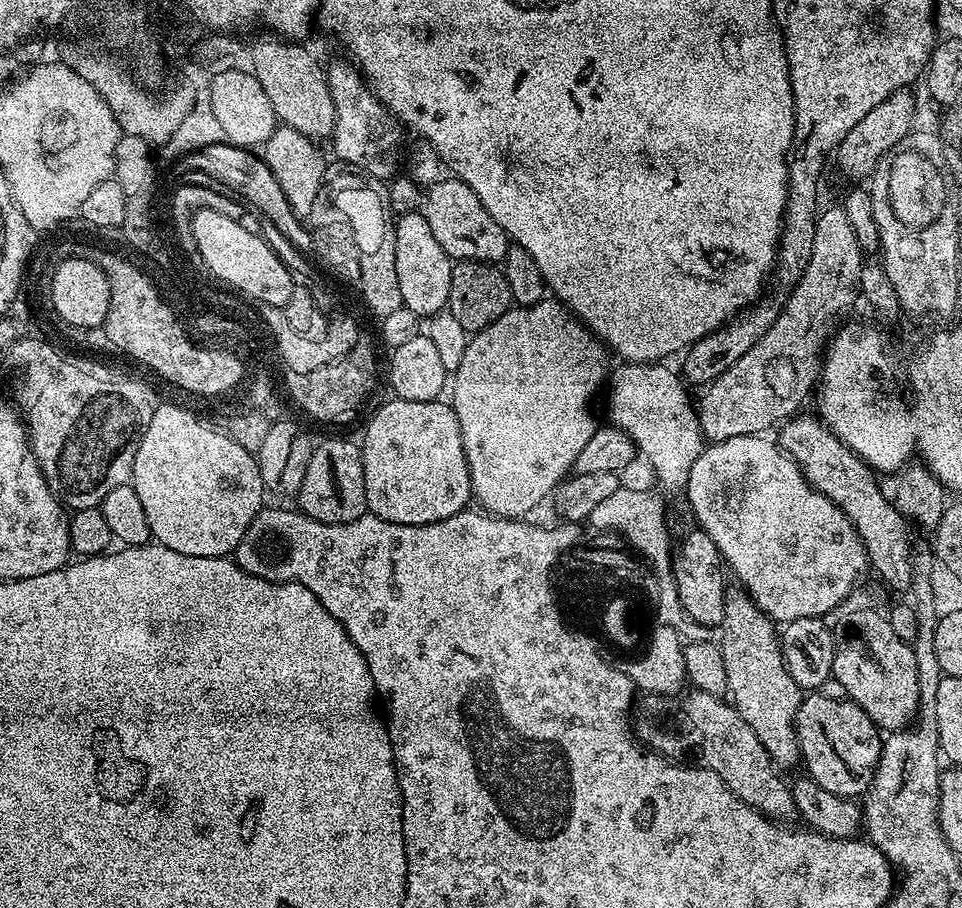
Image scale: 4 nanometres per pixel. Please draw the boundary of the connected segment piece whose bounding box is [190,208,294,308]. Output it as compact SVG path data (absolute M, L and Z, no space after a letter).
M205 208L191 213L190 221L203 267L209 268L218 279L225 280L229 289L243 294L249 301L269 304L274 308L281 308L292 297L293 273L262 235L238 226L238 222L226 218L226 214Z

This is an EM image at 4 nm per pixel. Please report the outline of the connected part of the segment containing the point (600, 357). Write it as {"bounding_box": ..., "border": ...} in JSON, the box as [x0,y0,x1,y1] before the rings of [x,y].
{"bounding_box":[450,298,610,517],"border":[[[545,298],[539,300],[537,304],[527,306],[513,306],[501,314],[494,323],[475,333],[469,339],[466,354],[462,354],[462,362],[454,373],[453,380],[456,381],[453,384],[451,381],[450,384],[450,392],[452,388],[450,403],[456,412],[458,426],[462,430],[462,446],[470,470],[472,495],[475,503],[480,503],[477,505],[483,511],[494,516],[527,517],[529,515],[527,512],[531,508],[538,507],[543,500],[547,501],[555,492],[556,487],[560,485],[561,480],[565,479],[575,469],[578,454],[586,447],[586,442],[590,442],[590,438],[594,438],[598,427],[596,416],[592,413],[592,399],[595,398],[596,391],[600,387],[600,391],[605,387],[606,377],[610,372],[607,355],[609,356],[609,353],[606,351],[605,345],[599,339],[594,338],[590,329],[577,320],[575,315],[555,298]]]}

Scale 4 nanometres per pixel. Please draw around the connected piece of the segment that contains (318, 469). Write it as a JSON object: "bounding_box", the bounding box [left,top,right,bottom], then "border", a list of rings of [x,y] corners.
{"bounding_box":[294,440,368,524],"border":[[[324,440],[321,444],[317,443],[306,466],[306,478],[302,478],[302,486],[294,500],[299,511],[318,522],[345,524],[365,516],[368,503],[366,482],[362,478],[360,444],[352,440]]]}

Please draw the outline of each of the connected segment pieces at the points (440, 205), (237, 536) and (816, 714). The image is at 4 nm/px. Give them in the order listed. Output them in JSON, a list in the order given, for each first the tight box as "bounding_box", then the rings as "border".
[{"bounding_box":[422,178,510,266],"border":[[[455,178],[439,179],[427,189],[422,211],[426,222],[430,222],[430,234],[434,234],[438,246],[446,250],[453,262],[477,260],[496,266],[506,258],[510,247],[506,230],[502,230],[502,226],[490,218],[490,210],[482,206],[482,198],[478,198],[478,194],[474,194],[466,182]]]},{"bounding_box":[130,403,266,558],"border":[[[157,403],[150,426],[146,426],[134,454],[130,483],[146,510],[152,540],[170,550],[178,550],[178,554],[202,558],[235,553],[238,542],[242,542],[242,534],[246,534],[250,522],[254,522],[266,504],[266,489],[255,455],[226,434],[214,434],[203,419],[199,420],[194,413],[176,404]]]},{"bounding_box":[796,694,881,798],"border":[[[824,694],[805,695],[800,702],[799,710],[797,710],[796,736],[802,764],[808,767],[807,775],[814,782],[818,782],[818,786],[822,790],[830,790],[830,794],[849,798],[863,797],[868,787],[872,785],[872,779],[880,761],[881,729],[877,728],[876,723],[851,700],[847,698],[835,700],[832,696],[820,695]]]}]

